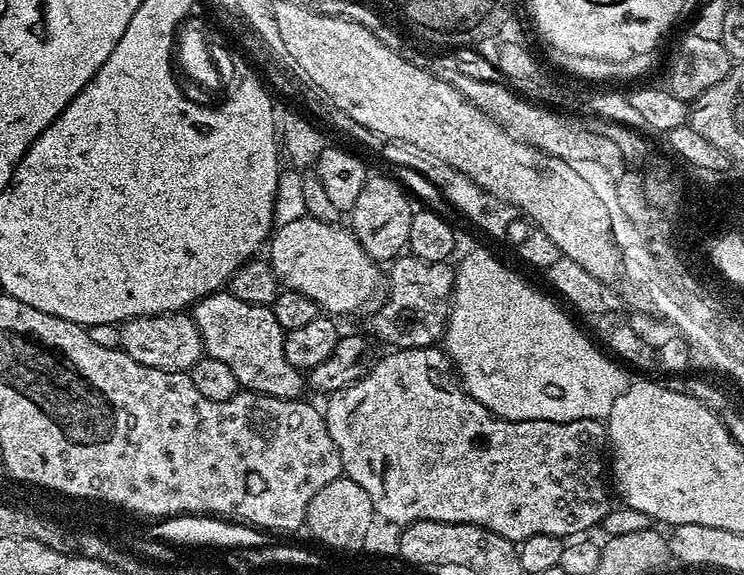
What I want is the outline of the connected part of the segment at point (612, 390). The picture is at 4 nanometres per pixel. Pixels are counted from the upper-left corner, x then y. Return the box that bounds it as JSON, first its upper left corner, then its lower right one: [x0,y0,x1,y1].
[442,252,626,421]

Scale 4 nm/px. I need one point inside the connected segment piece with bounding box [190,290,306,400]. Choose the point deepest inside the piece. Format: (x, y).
(246, 336)

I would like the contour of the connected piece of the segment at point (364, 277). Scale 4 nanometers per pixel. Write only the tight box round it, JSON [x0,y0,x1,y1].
[266,215,380,318]

